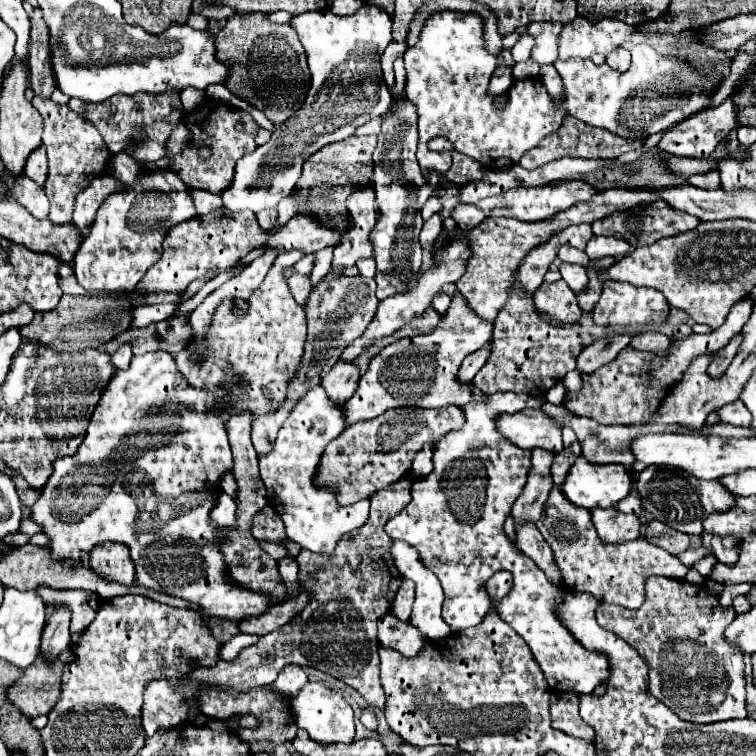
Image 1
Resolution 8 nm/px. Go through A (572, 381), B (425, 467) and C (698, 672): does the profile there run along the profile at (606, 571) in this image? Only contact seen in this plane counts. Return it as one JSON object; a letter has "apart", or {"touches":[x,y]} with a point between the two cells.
{"A":"apart","B":"apart","C":{"touches":[645,592]}}

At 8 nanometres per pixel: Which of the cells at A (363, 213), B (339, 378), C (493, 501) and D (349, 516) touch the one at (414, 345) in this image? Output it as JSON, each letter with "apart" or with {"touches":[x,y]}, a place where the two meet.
{"A":"apart","B":{"touches":[356,388]},"C":{"touches":[474,398]},"D":{"touches":[344,414]}}

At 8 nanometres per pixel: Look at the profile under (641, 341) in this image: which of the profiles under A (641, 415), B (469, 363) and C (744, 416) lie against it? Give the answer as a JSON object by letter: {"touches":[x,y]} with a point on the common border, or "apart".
{"A":{"touches":[651,351]},"B":"apart","C":"apart"}

